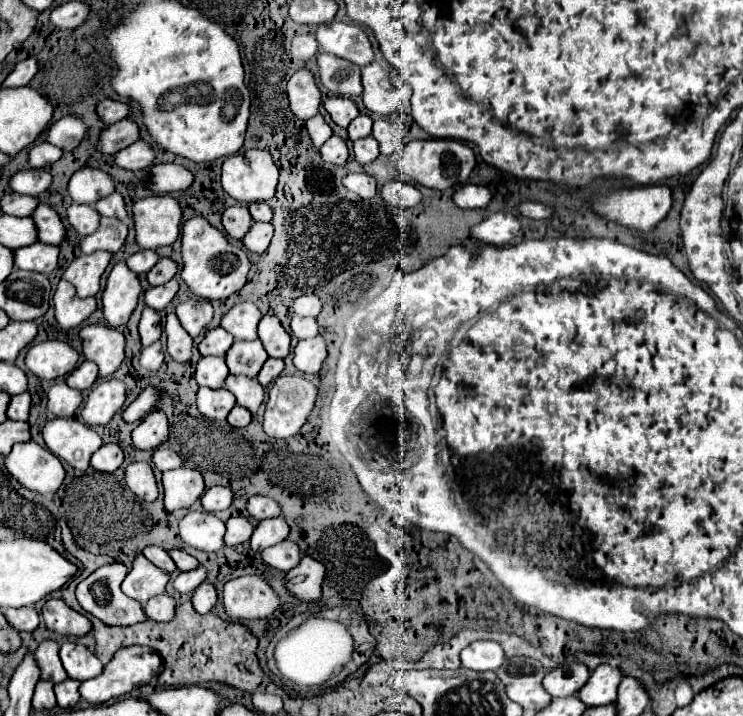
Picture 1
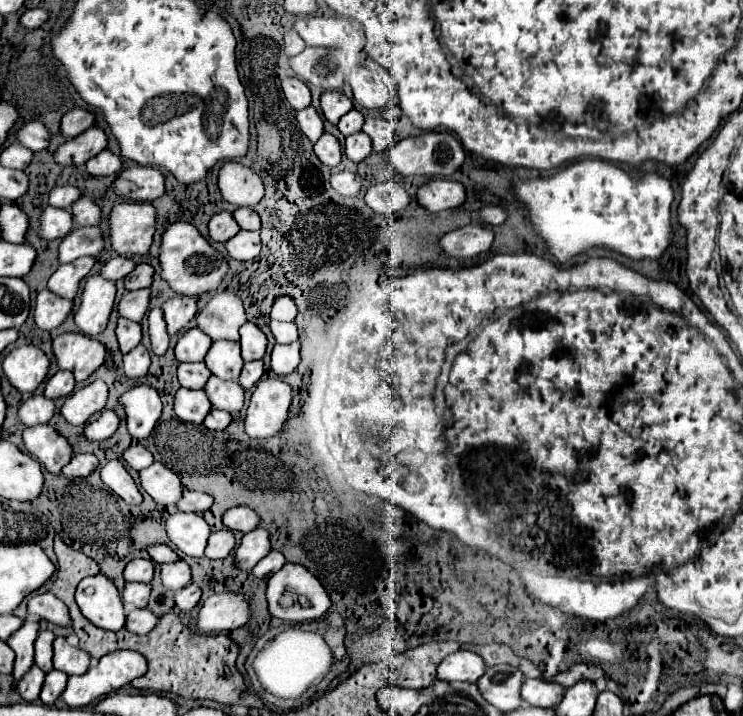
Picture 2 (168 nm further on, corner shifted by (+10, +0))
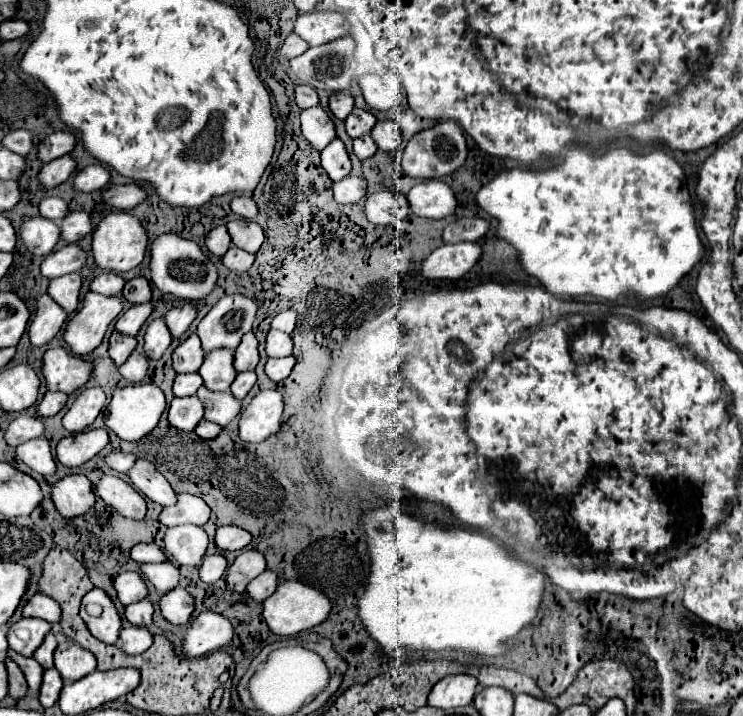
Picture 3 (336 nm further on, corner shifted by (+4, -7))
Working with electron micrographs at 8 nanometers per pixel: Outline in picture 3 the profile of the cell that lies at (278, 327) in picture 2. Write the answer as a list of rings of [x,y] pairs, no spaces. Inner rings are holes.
[[[276,329],[268,331],[268,337],[266,337],[268,357],[288,357],[292,355],[292,349],[294,349],[294,341],[288,333],[276,331]]]

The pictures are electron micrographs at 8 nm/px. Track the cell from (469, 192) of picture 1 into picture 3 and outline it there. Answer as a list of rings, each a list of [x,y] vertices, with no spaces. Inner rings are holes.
[[[438,179],[414,185],[406,197],[412,213],[426,219],[444,219],[458,207],[454,191]]]

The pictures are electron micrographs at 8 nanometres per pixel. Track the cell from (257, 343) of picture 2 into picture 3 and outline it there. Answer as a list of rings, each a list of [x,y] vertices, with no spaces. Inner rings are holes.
[[[250,331],[242,337],[240,347],[236,349],[236,369],[238,371],[252,371],[256,369],[260,361],[260,353],[258,353],[258,339],[256,335]]]

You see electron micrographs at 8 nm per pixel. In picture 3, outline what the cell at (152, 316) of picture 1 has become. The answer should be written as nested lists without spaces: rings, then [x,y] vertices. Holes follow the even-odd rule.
[[[114,331],[110,335],[110,349],[108,351],[110,351],[110,357],[114,359],[114,363],[122,365],[132,355],[132,351],[136,349],[136,345],[138,345],[136,337],[130,337],[130,335]]]

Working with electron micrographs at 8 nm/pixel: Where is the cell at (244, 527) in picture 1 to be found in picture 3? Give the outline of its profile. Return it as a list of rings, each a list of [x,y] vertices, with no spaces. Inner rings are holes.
[[[214,553],[214,555],[206,555],[202,565],[200,565],[200,579],[208,585],[216,583],[224,571],[228,567],[228,561],[226,561],[226,555],[224,553]]]

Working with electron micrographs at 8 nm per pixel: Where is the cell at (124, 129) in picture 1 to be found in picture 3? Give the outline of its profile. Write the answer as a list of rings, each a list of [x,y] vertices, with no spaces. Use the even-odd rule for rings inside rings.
[[[68,153],[64,157],[58,157],[58,159],[50,161],[50,163],[44,163],[38,177],[40,177],[40,183],[50,189],[50,187],[56,187],[56,185],[64,183],[74,173],[74,169],[76,169],[76,161]]]

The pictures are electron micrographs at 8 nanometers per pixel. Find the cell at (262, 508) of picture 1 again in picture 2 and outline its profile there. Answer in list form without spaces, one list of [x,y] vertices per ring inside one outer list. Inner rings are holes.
[[[236,506],[222,516],[222,524],[232,532],[246,534],[258,526],[258,514],[246,506]]]

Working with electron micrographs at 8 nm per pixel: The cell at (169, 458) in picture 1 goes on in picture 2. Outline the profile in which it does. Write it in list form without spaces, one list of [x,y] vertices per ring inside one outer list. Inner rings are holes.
[[[130,446],[130,448],[126,448],[126,452],[122,452],[122,460],[124,462],[128,462],[134,470],[142,470],[144,466],[150,466],[152,462],[154,462],[154,458],[152,458],[152,454],[144,448],[144,446]]]

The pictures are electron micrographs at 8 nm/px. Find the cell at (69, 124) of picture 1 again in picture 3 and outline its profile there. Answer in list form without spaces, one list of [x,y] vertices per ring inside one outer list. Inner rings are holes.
[[[18,129],[18,131],[12,131],[8,133],[4,139],[2,139],[4,147],[18,153],[18,155],[28,155],[32,149],[34,149],[34,141],[32,141],[32,133],[26,131],[26,129]]]

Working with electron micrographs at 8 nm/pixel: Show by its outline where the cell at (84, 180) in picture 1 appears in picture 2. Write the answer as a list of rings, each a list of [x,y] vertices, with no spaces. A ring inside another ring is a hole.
[[[56,186],[48,194],[48,204],[54,208],[64,208],[68,210],[80,196],[80,190],[74,186]]]

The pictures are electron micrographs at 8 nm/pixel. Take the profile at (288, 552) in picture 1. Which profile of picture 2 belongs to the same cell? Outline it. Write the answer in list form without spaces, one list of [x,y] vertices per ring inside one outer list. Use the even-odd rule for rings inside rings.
[[[272,550],[268,556],[264,556],[264,558],[252,568],[252,574],[254,574],[258,580],[270,578],[270,576],[272,576],[274,572],[278,572],[284,564],[286,564],[286,558],[284,558],[280,552]]]

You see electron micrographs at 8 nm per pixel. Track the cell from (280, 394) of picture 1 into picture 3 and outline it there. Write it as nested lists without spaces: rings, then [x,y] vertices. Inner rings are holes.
[[[260,391],[240,413],[240,439],[246,443],[262,443],[280,431],[284,413],[284,397],[280,391]]]

